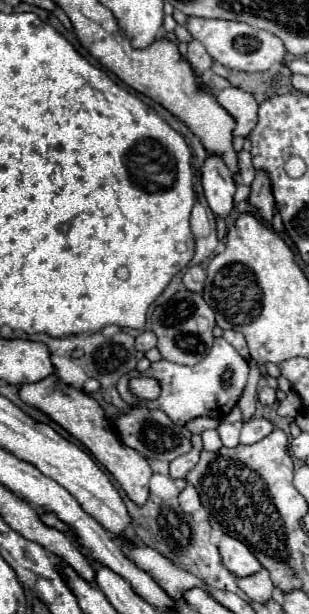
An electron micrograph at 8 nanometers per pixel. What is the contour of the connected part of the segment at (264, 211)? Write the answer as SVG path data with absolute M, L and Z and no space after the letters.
M258 171L252 185L250 185L250 197L248 203L258 209L260 217L270 223L274 215L274 197L272 197L272 187L270 187L270 177L264 171Z

